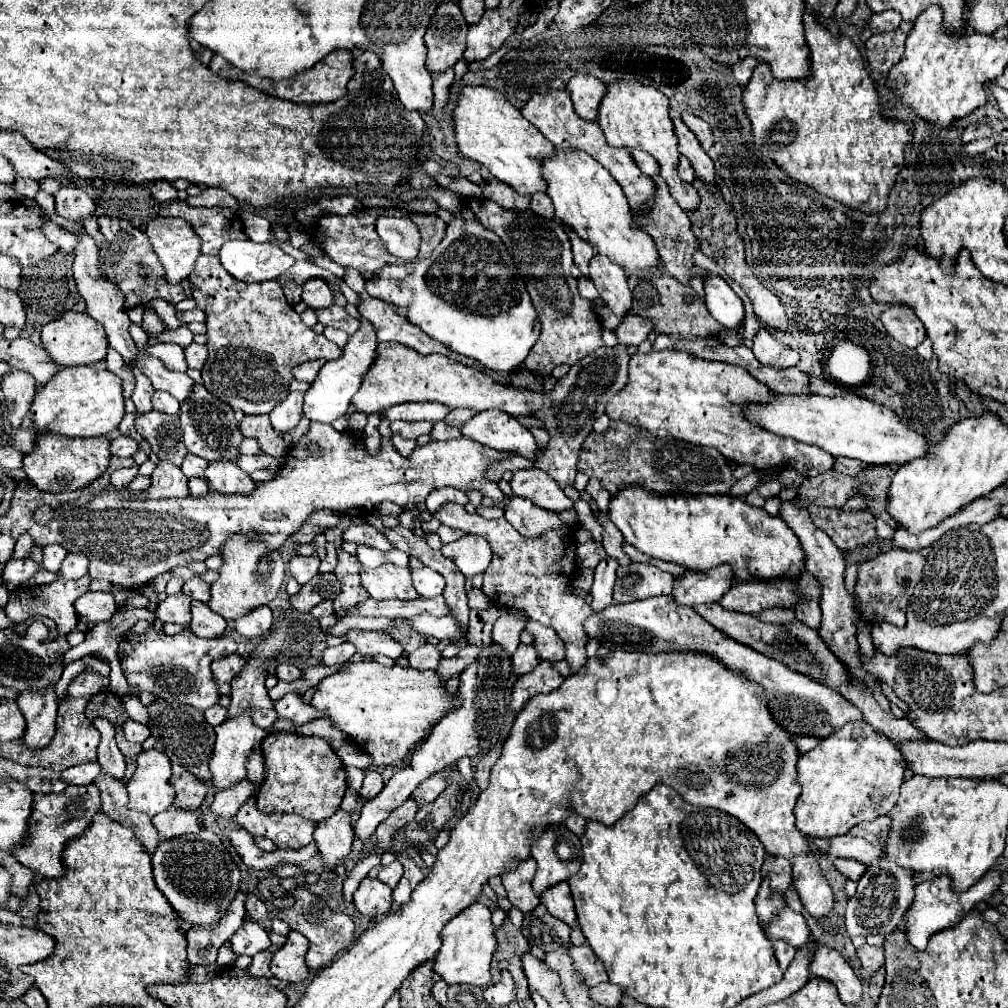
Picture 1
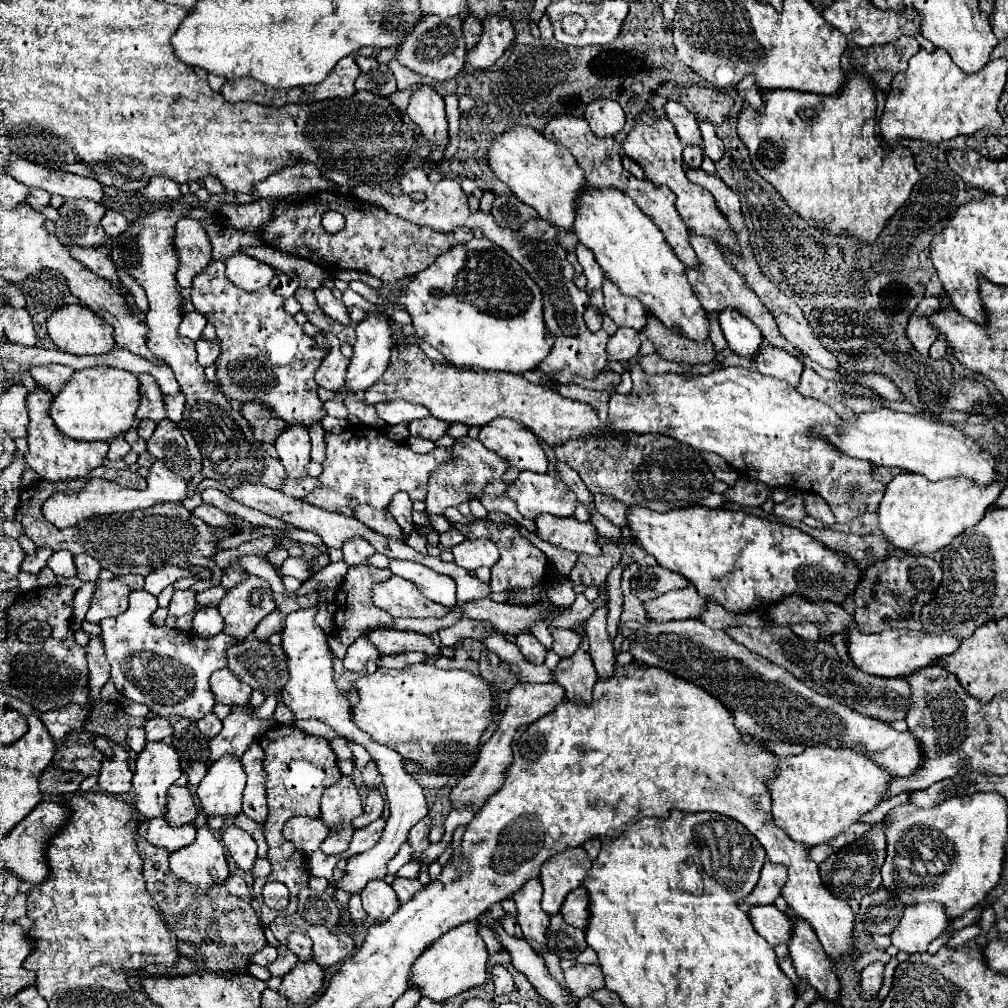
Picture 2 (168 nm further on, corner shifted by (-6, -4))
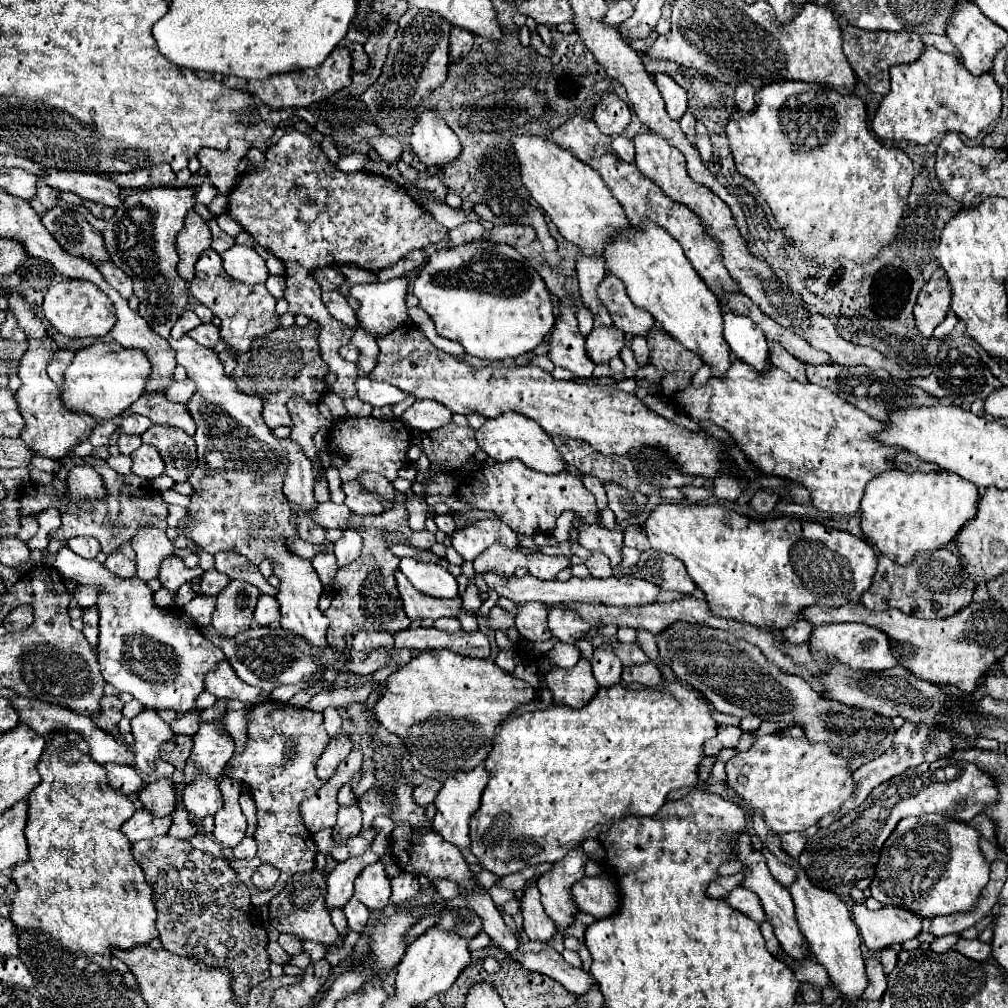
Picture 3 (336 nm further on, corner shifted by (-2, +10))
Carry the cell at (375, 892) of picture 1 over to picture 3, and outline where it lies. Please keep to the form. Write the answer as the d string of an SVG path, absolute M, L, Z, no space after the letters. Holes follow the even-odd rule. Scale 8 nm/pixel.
M390 850L384 854L384 860L366 866L356 878L354 898L370 910L382 910L390 902L390 878L386 874L388 864L396 864L396 856Z

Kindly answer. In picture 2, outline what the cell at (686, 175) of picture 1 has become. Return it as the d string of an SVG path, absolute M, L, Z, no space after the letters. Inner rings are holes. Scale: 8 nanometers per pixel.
M686 146L684 148L684 164L694 164L694 168L700 168L700 164L702 164L702 148Z

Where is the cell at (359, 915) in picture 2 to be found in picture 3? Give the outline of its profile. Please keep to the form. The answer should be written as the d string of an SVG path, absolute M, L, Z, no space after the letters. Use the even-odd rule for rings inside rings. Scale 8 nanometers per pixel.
M354 896L350 898L350 902L344 906L344 914L346 914L346 918L348 918L348 926L352 928L352 930L356 930L356 932L362 932L364 930L364 926L366 926L366 922L368 922L368 908L362 904L362 902L358 902Z

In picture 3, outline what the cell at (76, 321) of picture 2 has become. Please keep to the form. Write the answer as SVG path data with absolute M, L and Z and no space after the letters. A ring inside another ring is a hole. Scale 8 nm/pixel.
M64 280L56 286L50 286L48 292L44 294L42 312L46 320L60 334L68 338L84 338L84 336L102 338L112 330L116 322L114 304L110 302L110 298L102 290L98 290L92 282L84 282L84 280Z

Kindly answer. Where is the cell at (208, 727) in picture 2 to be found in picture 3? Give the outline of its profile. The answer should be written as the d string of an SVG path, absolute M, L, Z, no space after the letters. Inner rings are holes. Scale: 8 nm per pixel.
M186 712L170 722L170 728L176 734L196 734L200 728L200 712Z

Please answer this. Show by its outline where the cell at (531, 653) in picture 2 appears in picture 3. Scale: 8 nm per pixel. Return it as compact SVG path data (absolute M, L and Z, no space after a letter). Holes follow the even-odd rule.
M502 596L498 604L504 606L508 612L516 612L514 614L516 630L528 642L544 642L544 640L550 640L552 638L552 634L548 630L548 624L546 624L548 610L546 610L546 606L542 602L514 604L512 600L508 600L508 598Z

